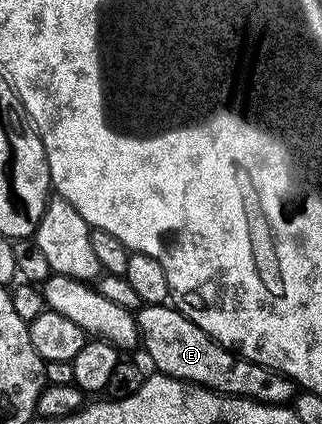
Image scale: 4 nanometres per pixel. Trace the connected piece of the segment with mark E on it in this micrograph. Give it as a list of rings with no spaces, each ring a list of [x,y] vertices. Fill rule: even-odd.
[[[170,304],[143,305],[135,313],[135,322],[139,325],[141,349],[155,364],[154,372],[164,373],[178,381],[187,381],[190,385],[200,385],[202,389],[211,389],[215,393],[248,397],[266,405],[287,405],[297,392],[294,381],[226,349]]]

